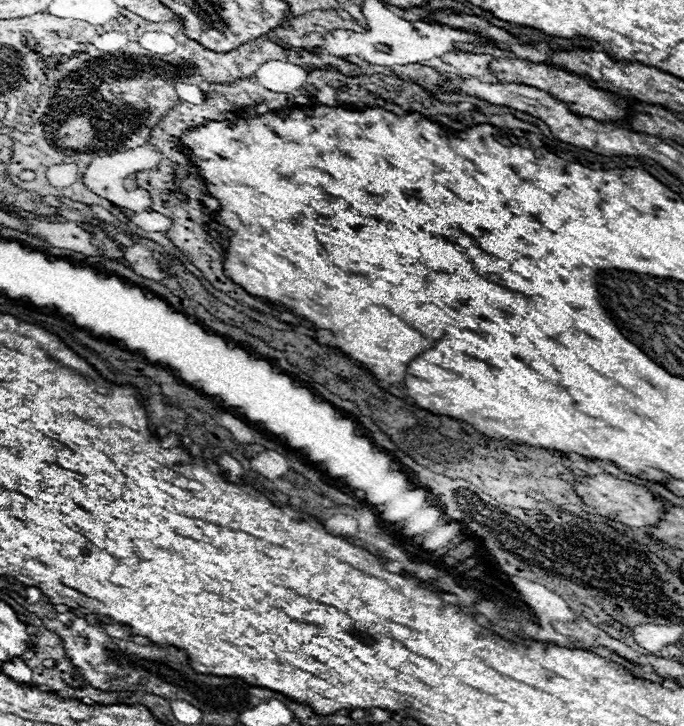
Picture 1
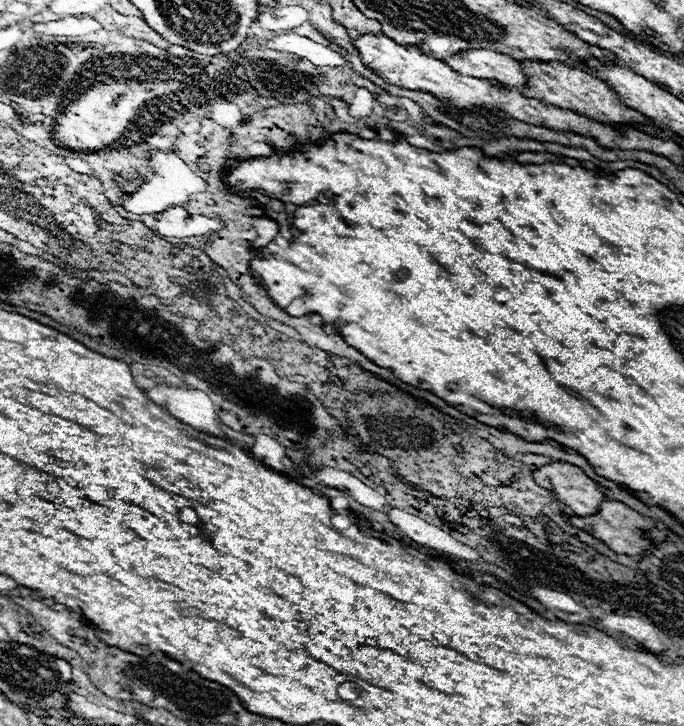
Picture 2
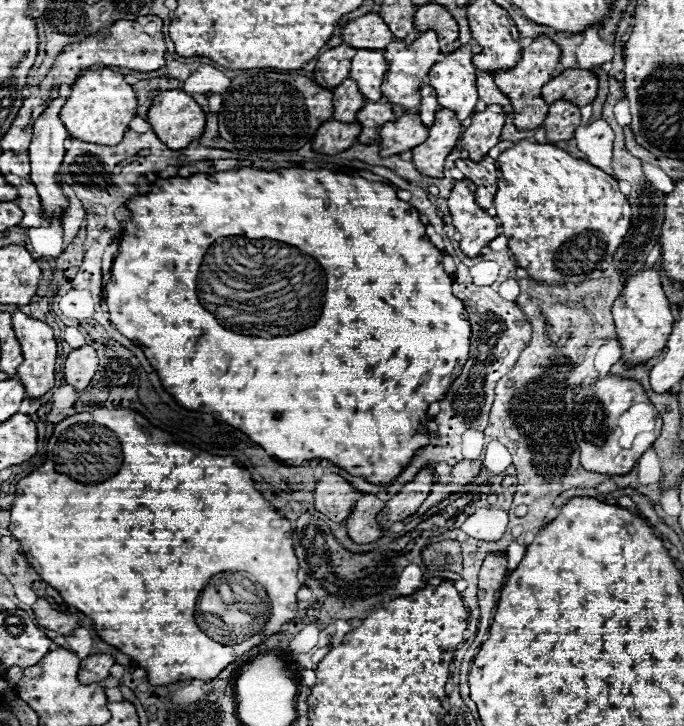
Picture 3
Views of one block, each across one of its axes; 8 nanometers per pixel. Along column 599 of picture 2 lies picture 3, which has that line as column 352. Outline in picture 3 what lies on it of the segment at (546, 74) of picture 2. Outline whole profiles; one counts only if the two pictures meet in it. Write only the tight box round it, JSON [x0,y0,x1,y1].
[334,78,366,122]

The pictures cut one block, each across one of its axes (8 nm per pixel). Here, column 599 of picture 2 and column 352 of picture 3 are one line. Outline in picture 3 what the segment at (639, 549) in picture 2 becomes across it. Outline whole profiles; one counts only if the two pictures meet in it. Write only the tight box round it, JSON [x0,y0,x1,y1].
[346,494,384,544]

